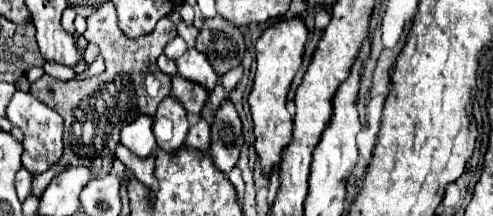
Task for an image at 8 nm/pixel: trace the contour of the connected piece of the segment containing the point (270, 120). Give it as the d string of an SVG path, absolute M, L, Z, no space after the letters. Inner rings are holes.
M277 21L269 29L263 31L259 41L255 43L257 47L257 71L255 71L255 81L251 95L247 99L249 109L251 109L251 119L253 119L253 135L255 135L255 151L259 155L259 165L265 177L271 173L279 171L281 163L281 153L291 141L291 127L293 119L287 111L287 93L289 85L301 67L303 61L303 49L309 39L309 31L303 25L303 21Z

